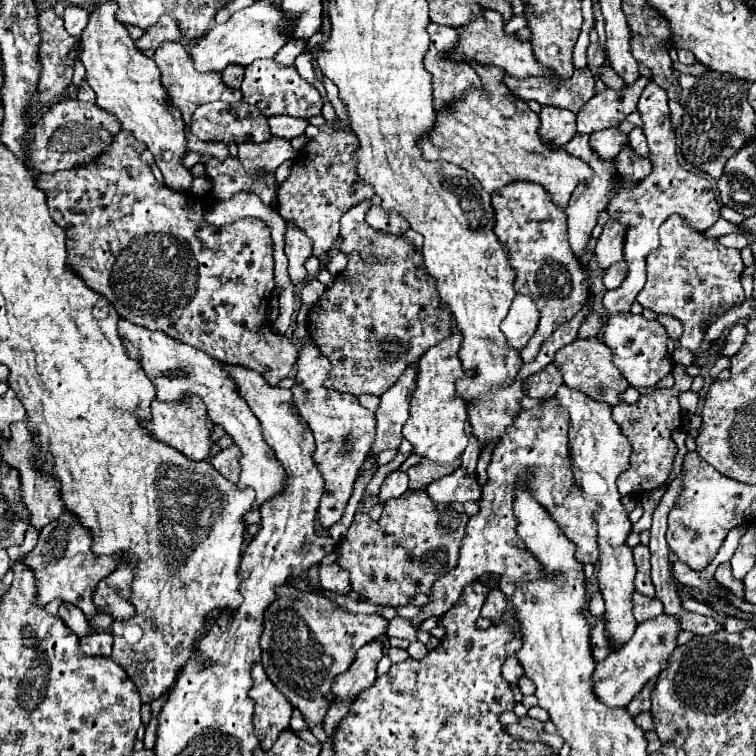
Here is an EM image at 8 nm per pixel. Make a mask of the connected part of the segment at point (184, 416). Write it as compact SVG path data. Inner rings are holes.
M190 395L182 401L172 401L172 403L162 403L162 401L154 399L150 415L152 415L152 419L146 421L146 427L154 437L160 437L160 441L172 445L174 449L178 449L180 453L190 457L192 461L202 461L208 457L210 445L212 445L212 441L210 441L212 423L208 421L206 405L202 403L202 399L198 395Z

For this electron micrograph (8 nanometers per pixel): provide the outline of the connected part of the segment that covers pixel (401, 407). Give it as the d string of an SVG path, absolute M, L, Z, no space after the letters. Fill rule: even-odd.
M416 365L404 371L404 375L380 397L380 405L376 409L376 437L370 447L368 457L376 457L386 449L398 449L402 441L402 427L406 423L412 385L416 385Z

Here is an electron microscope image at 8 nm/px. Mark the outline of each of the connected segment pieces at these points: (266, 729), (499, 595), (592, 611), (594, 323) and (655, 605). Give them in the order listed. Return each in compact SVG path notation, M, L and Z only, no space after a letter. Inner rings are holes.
M260 663L253 666L251 675L253 687L249 696L255 703L254 735L260 741L260 749L268 751L276 743L278 735L290 727L292 705L278 689L274 689Z
M492 589L490 595L488 595L488 599L486 599L486 603L484 603L484 607L482 607L480 617L492 619L492 621L494 621L494 619L500 619L500 617L504 615L506 607L508 607L508 601L506 601L504 593L498 591L498 589Z
M594 591L588 599L588 605L586 605L586 613L590 617L600 617L604 613L604 599L600 597L600 591Z
M590 313L590 315L584 319L584 323L580 325L578 337L580 337L580 339L596 337L596 335L600 333L602 325L604 325L604 319L602 319L602 315L600 315L600 313Z
M634 593L632 599L634 599L634 617L638 623L650 621L662 613L662 605L660 605L660 601L656 601L656 597L648 599L640 593Z

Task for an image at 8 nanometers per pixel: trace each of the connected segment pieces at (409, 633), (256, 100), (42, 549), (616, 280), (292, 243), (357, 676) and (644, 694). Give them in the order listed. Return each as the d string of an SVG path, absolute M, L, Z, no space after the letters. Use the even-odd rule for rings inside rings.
M396 616L390 620L387 635L406 639L412 643L417 641L417 632L418 629L410 623L409 619Z
M258 59L252 65L248 65L240 89L244 93L244 101L258 107L260 113L264 113L266 117L290 115L290 117L308 119L308 117L320 115L320 111L322 111L322 97L320 97L318 89L312 83L308 83L306 79L302 79L294 65L284 67L272 59Z
M62 513L60 519L56 519L56 525L42 529L38 535L38 545L24 557L24 565L30 567L36 577L36 605L62 599L64 603L74 603L80 607L86 617L96 615L96 605L92 603L94 589L116 569L118 563L118 557L92 557L88 531L80 527L72 513Z
M624 261L614 263L612 267L608 267L608 269L604 271L604 279L602 279L604 287L606 287L606 289L614 289L614 287L618 287L618 285L624 281L626 273L628 273L628 267L626 267Z
M286 223L286 235L284 235L284 251L290 261L288 273L292 283L304 283L306 281L306 269L304 261L312 255L312 239L308 239L306 233L300 231L294 223Z
M372 641L364 645L352 663L352 667L336 677L332 685L332 693L336 695L336 701L332 703L332 709L328 711L328 719L324 719L324 731L332 737L334 727L342 721L342 717L348 713L352 701L358 697L360 691L368 689L376 679L376 665L382 657L384 643Z
M652 679L650 683L644 685L644 689L632 699L632 703L628 705L628 713L630 715L636 715L636 713L642 713L642 711L650 711L650 693L656 685L656 679Z

